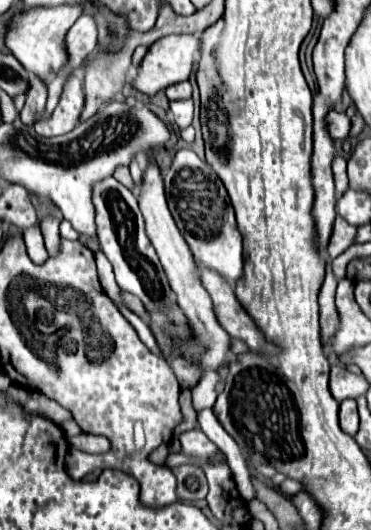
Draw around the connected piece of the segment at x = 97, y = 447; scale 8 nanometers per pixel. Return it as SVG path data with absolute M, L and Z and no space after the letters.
M82 433L74 439L70 439L70 445L84 451L84 453L96 453L96 455L102 455L102 453L108 453L110 449L110 441L102 435L88 435L88 433Z

